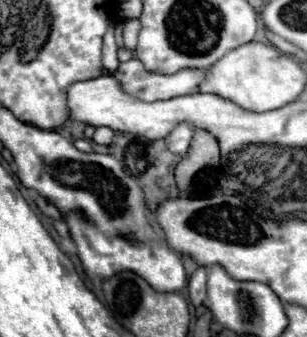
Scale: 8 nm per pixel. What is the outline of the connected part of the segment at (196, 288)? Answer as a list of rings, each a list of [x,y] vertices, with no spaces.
[[[199,266],[189,278],[189,300],[193,306],[201,306],[205,302],[207,298],[205,282],[207,282],[207,272],[203,266]]]

